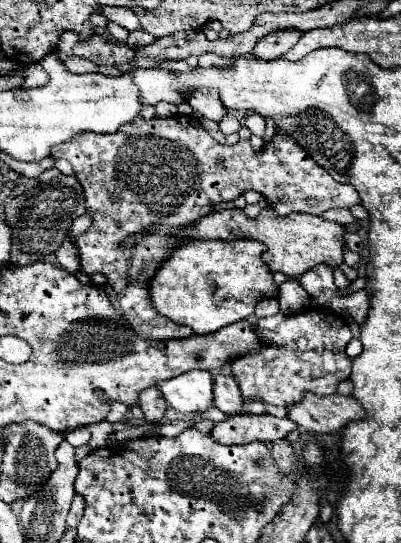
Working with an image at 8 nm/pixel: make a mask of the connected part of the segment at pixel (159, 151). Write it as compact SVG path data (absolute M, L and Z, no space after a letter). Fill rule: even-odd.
M174 115L168 119L154 117L152 121L144 121L142 117L138 117L136 123L120 127L116 135L84 135L84 139L76 139L76 143L62 143L60 147L56 147L56 151L52 151L52 157L72 163L76 179L84 187L86 207L94 217L92 227L76 239L82 271L86 275L104 273L108 277L108 283L118 291L118 301L128 325L136 335L144 339L186 339L192 335L192 329L172 323L152 311L152 305L148 303L146 283L160 267L164 257L168 257L168 253L178 245L172 235L180 227L208 215L212 203L232 201L248 189L260 191L268 199L270 207L276 209L280 215L288 215L292 211L322 215L324 211L334 207L352 207L360 203L360 197L352 185L336 183L332 175L328 175L328 171L324 171L320 165L312 163L306 151L300 151L300 147L296 147L292 139L284 139L284 135L274 135L274 139L266 143L260 153L252 151L250 141L238 141L236 145L228 147L212 139L210 133L200 127L200 121L194 115ZM218 157L224 157L224 169L216 165ZM110 195L116 195L122 201L112 203ZM132 233L140 235L138 247L132 251L122 251L118 247L120 241L124 241Z

